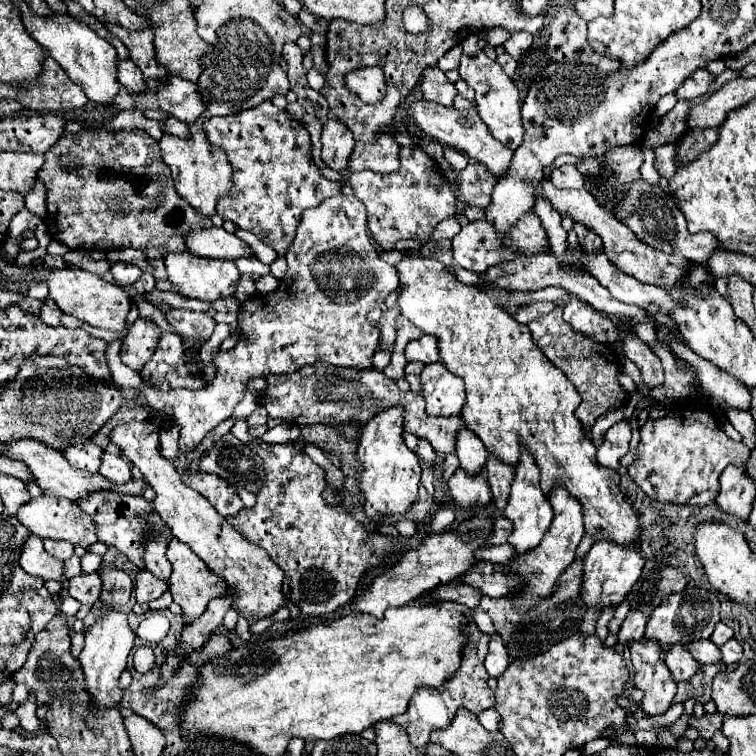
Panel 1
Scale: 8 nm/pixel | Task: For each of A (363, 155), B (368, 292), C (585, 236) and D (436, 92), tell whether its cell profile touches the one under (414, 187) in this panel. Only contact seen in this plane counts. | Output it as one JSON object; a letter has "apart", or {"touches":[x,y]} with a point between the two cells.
{"A":{"touches":[381,172]},"B":{"touches":[366,220]},"C":"apart","D":"apart"}

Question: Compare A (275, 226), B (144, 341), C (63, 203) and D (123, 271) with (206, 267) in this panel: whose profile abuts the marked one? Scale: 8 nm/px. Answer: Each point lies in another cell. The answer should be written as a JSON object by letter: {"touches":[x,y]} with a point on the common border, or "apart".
{"A":"apart","B":"apart","C":{"touches":[164,258]},"D":"apart"}

